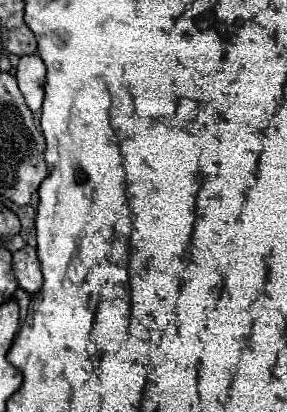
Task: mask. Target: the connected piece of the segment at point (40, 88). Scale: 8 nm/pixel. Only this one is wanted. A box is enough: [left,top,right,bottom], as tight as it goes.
[16,54,44,112]

